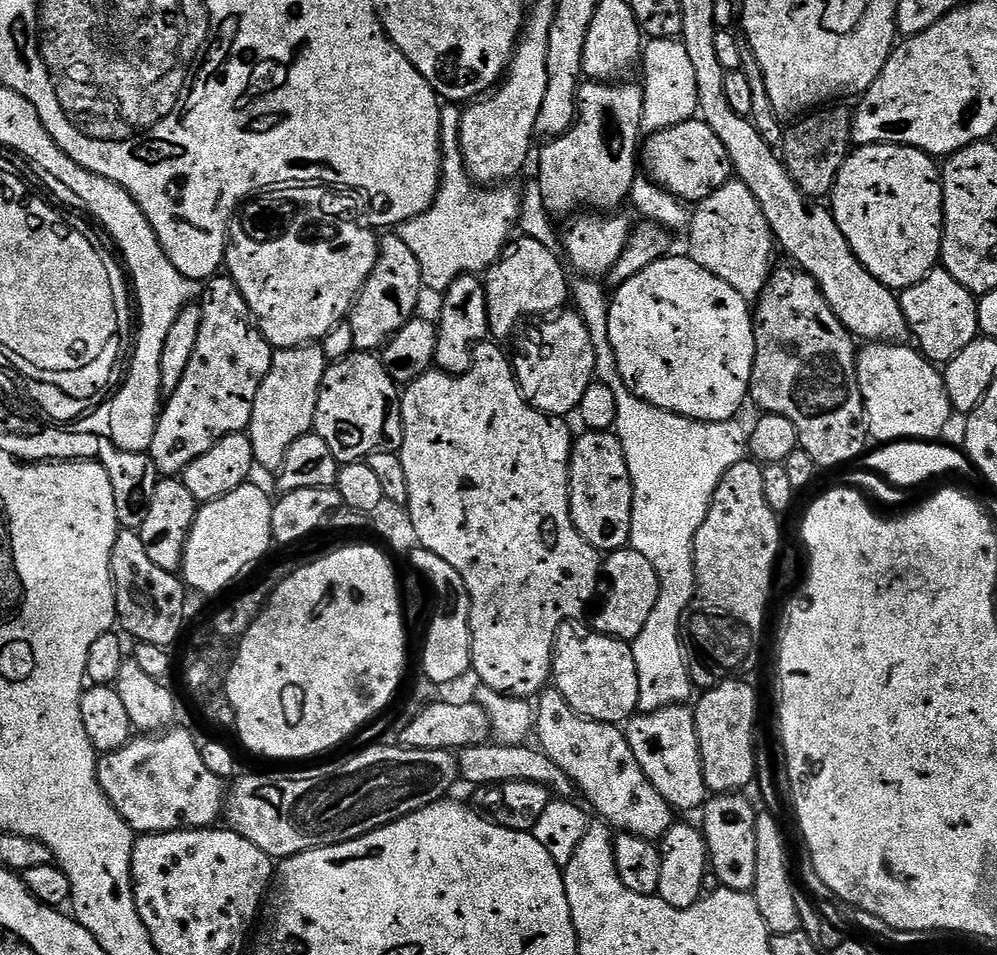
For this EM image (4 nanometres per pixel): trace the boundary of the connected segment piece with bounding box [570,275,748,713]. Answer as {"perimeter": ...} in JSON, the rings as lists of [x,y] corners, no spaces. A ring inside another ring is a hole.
{"perimeter":[[[577,275],[570,284],[570,300],[575,311],[579,312],[582,322],[586,322],[586,330],[590,330],[590,342],[594,342],[595,379],[599,383],[610,386],[618,402],[618,418],[614,431],[616,437],[622,442],[622,454],[626,454],[626,466],[630,470],[634,494],[630,547],[638,550],[638,554],[644,555],[649,560],[650,566],[654,566],[654,574],[658,574],[660,583],[658,602],[654,610],[650,610],[650,618],[646,618],[646,626],[642,626],[642,634],[638,634],[638,638],[631,641],[634,666],[638,666],[638,709],[641,713],[645,713],[662,710],[664,707],[687,705],[693,699],[694,685],[684,657],[684,645],[680,643],[680,621],[684,619],[684,613],[688,611],[690,602],[696,596],[694,542],[702,522],[706,522],[706,514],[710,510],[714,490],[718,490],[718,482],[722,482],[722,474],[726,474],[730,466],[745,459],[748,432],[740,425],[739,419],[726,422],[691,420],[639,400],[622,382],[618,374],[618,362],[614,358],[614,346],[610,346],[609,289],[599,279]]]}

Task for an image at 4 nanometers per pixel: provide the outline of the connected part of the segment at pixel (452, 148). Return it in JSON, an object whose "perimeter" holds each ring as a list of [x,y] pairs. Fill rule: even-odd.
{"perimeter":[[[444,106],[440,109],[440,188],[436,191],[436,201],[428,212],[407,220],[398,228],[402,242],[406,242],[406,246],[410,246],[410,251],[414,253],[414,258],[418,258],[423,287],[437,294],[447,292],[459,276],[480,274],[493,267],[513,235],[512,227],[520,220],[520,196],[512,186],[481,186],[465,170],[460,149],[460,114],[461,109],[456,106]]]}

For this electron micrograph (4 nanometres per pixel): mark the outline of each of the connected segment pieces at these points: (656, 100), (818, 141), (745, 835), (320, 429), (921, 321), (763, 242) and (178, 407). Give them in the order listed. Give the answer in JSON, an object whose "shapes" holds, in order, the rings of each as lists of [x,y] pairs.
{"shapes":[[[[648,40],[642,48],[642,68],[643,64],[643,131],[653,134],[693,119],[700,107],[698,81],[694,78],[694,66],[690,54],[686,54],[686,46],[680,40]]],[[[844,106],[813,111],[797,119],[793,123],[797,124],[783,133],[783,143],[778,148],[778,155],[790,178],[809,198],[824,198],[831,193],[840,167],[844,165],[844,159],[850,154],[853,113],[849,109],[847,112],[840,107]]],[[[716,794],[702,808],[704,824],[702,831],[708,847],[708,862],[711,875],[716,875],[716,884],[738,892],[752,892],[758,874],[758,842],[756,841],[755,808],[744,794]]],[[[353,351],[345,360],[329,363],[324,371],[316,407],[315,435],[320,436],[326,446],[330,446],[330,454],[334,454],[334,458],[340,461],[341,465],[367,461],[368,456],[375,452],[399,453],[404,437],[400,413],[401,395],[401,389],[392,381],[390,374],[386,374],[379,355]]],[[[942,266],[933,268],[926,274],[926,278],[914,286],[903,289],[899,298],[911,339],[916,339],[915,347],[937,366],[953,360],[964,347],[970,346],[970,342],[981,335],[976,309],[977,297]]],[[[735,178],[714,190],[706,199],[695,205],[686,229],[688,235],[687,255],[698,266],[710,270],[722,282],[734,286],[745,298],[759,297],[774,271],[772,248],[774,237],[754,194],[742,181]]],[[[217,274],[203,285],[198,296],[202,322],[190,366],[176,389],[163,401],[154,438],[147,453],[164,478],[179,477],[210,446],[239,432],[247,433],[254,398],[270,370],[273,347],[254,326],[242,290],[227,274]]]]}

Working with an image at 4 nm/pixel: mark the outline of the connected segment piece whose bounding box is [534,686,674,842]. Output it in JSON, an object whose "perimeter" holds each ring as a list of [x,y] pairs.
{"perimeter":[[[549,686],[540,693],[534,704],[534,736],[540,739],[539,747],[548,755],[566,775],[572,779],[573,785],[586,799],[592,803],[603,823],[620,832],[629,832],[641,836],[643,840],[659,841],[674,823],[674,809],[658,794],[658,790],[651,785],[642,772],[642,768],[635,760],[634,752],[625,733],[615,724],[603,724],[597,720],[587,720],[573,712],[572,707],[562,698],[562,694],[555,686]]]}

